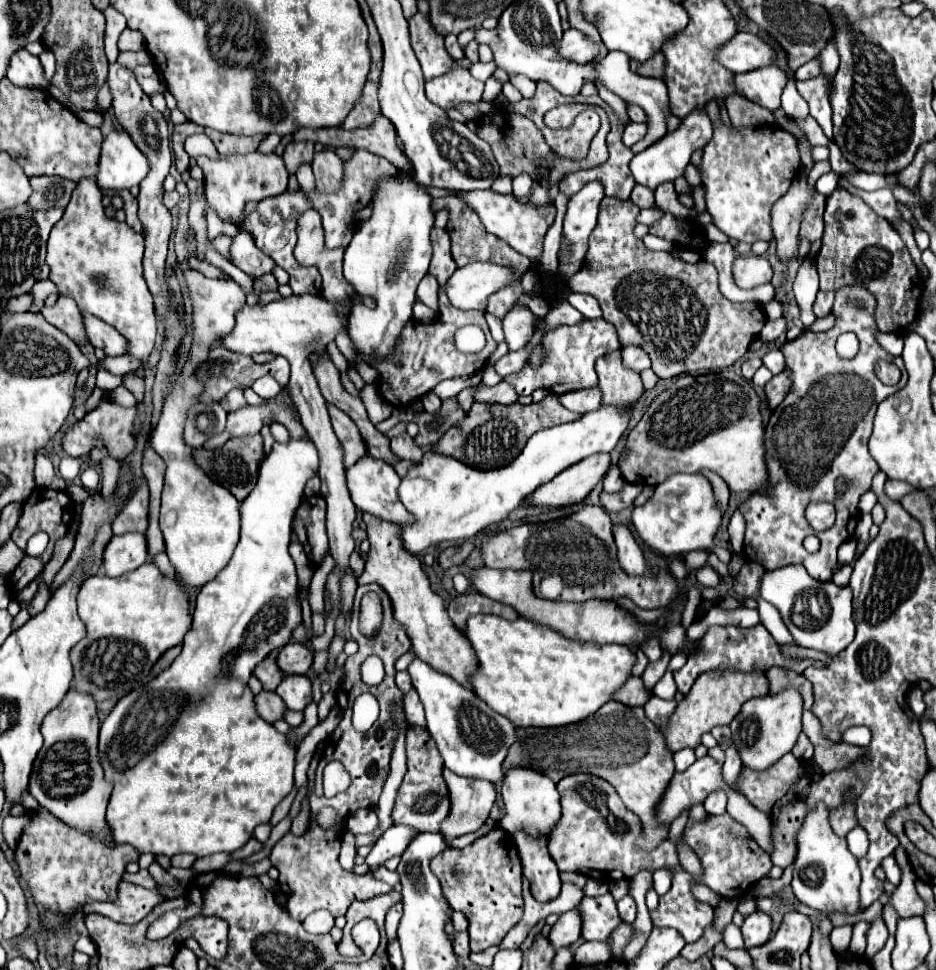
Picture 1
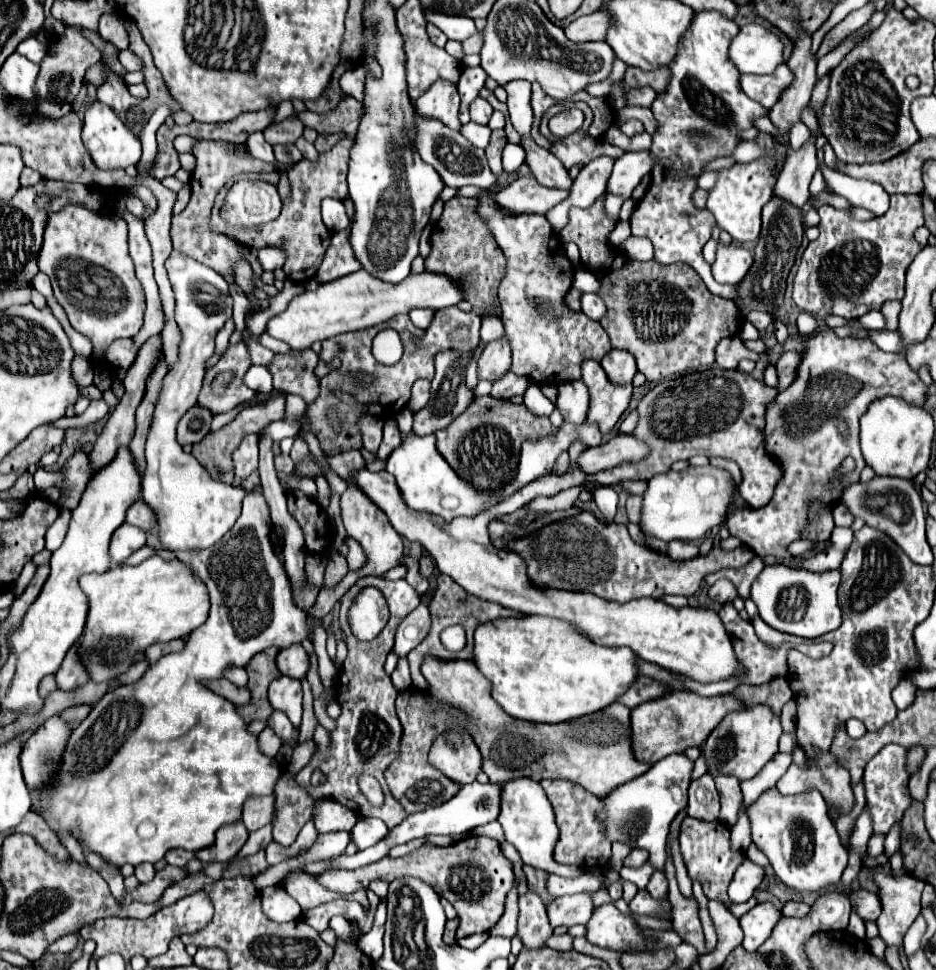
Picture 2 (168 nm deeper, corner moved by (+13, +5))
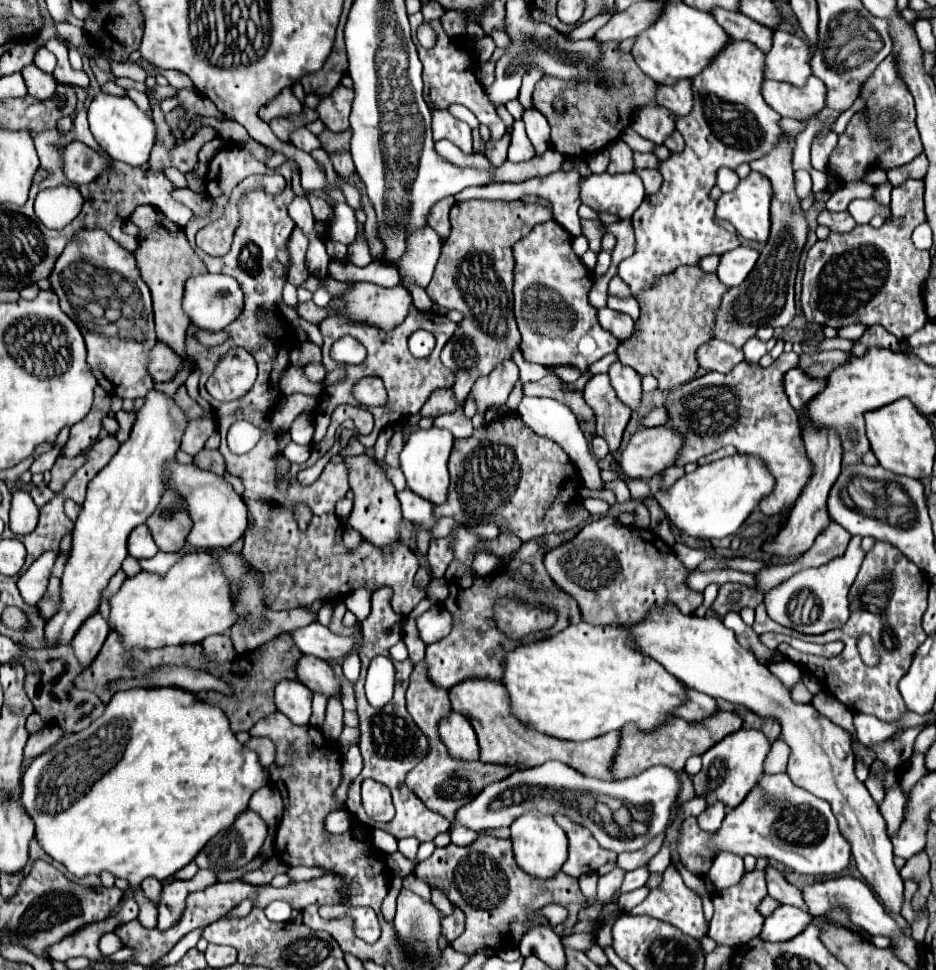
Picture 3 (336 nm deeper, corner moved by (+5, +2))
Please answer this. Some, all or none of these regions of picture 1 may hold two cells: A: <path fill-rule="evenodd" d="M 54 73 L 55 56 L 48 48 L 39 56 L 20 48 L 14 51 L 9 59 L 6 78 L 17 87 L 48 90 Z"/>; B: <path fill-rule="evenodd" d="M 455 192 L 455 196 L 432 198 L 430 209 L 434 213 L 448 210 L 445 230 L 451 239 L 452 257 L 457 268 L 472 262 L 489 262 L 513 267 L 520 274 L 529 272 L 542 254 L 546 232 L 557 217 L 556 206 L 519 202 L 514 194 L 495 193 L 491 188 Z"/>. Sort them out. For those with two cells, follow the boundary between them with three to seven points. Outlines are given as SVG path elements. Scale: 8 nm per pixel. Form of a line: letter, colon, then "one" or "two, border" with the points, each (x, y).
A: two, border (39, 56), (38, 60), (42, 67), (42, 75), (49, 83)
B: two, border (455, 196), (475, 213), (481, 225), (488, 232), (501, 238), (512, 248), (533, 261)

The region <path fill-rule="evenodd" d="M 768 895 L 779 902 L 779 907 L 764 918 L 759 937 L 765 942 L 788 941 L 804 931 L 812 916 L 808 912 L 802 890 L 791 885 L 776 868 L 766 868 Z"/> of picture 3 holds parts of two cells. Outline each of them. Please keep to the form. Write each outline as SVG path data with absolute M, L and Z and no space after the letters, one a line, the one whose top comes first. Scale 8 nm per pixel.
M772 866L766 868L766 885L768 895L776 899L779 904L792 905L795 908L808 912L802 890L788 883L784 878L784 873Z
M779 904L769 917L764 918L758 936L765 942L788 941L804 931L811 919L809 912L792 905Z

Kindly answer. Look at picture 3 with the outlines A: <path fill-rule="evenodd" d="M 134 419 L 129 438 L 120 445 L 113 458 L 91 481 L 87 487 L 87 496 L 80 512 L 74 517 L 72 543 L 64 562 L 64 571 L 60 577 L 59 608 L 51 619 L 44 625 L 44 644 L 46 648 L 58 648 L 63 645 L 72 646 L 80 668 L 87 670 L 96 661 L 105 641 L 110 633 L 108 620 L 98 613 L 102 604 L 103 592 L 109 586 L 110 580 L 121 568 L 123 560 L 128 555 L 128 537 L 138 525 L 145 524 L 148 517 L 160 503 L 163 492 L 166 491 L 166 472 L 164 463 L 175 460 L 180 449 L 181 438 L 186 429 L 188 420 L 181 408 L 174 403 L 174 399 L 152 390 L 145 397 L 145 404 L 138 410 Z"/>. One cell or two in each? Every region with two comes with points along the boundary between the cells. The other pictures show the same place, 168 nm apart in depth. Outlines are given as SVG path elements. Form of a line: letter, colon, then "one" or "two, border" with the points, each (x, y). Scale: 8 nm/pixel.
A: two, border (97, 613), (76, 632), (70, 643)

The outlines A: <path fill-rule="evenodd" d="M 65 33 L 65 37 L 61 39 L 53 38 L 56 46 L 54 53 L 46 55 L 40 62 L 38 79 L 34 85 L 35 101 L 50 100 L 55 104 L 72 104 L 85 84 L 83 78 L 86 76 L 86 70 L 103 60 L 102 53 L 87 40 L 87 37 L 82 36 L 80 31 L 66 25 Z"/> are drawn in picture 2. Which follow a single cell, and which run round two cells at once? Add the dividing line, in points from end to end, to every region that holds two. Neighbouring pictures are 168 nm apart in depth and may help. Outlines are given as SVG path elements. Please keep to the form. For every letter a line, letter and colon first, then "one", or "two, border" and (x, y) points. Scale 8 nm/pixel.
A: one

